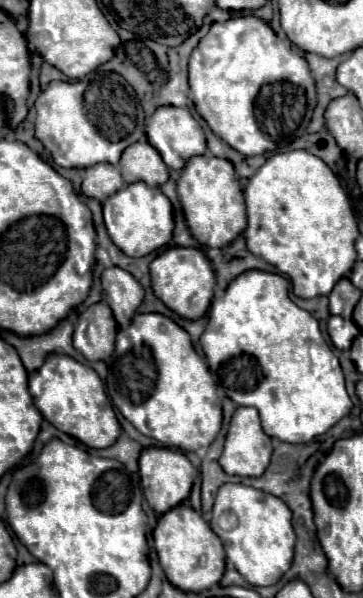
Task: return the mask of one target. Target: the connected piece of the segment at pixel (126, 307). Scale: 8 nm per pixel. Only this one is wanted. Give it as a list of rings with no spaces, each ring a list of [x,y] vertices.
[[[119,267],[105,269],[101,275],[101,285],[103,285],[103,299],[113,309],[115,321],[119,323],[119,327],[125,329],[125,325],[129,325],[131,317],[135,315],[139,303],[143,301],[145,295],[143,287],[131,273]]]

